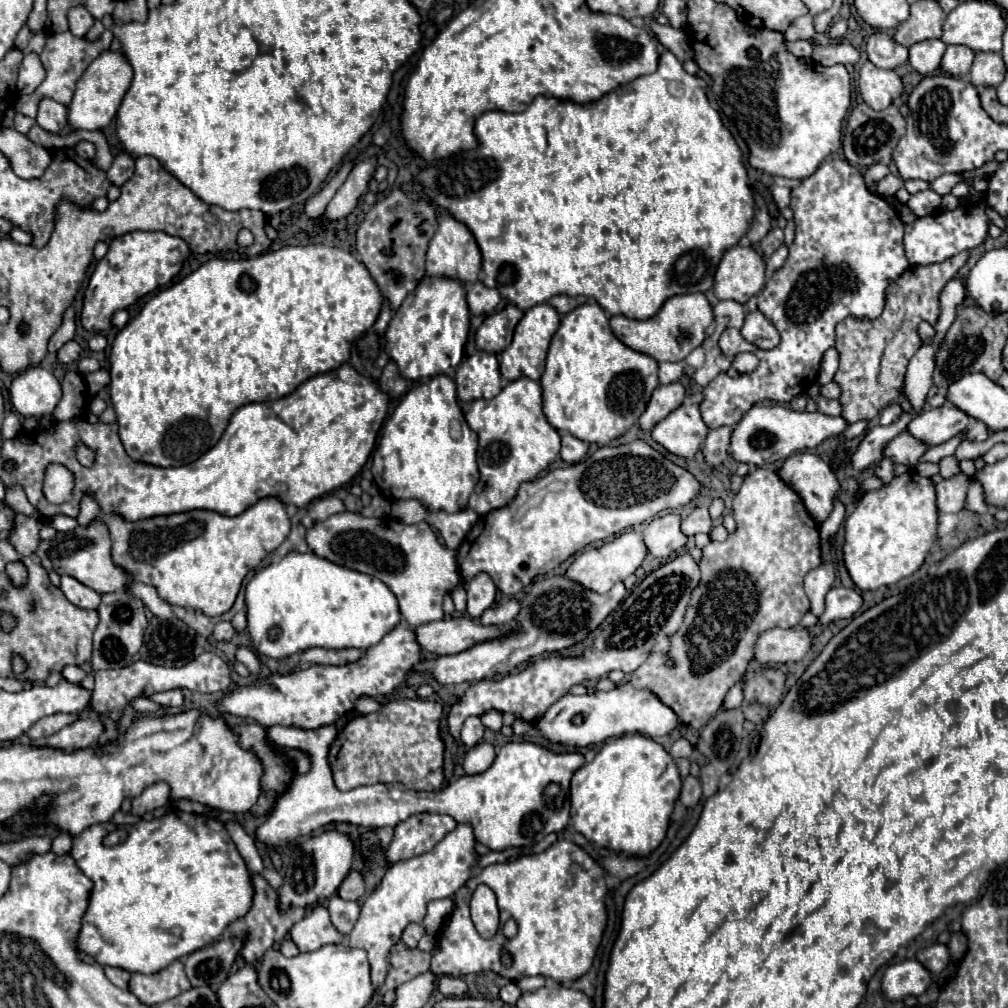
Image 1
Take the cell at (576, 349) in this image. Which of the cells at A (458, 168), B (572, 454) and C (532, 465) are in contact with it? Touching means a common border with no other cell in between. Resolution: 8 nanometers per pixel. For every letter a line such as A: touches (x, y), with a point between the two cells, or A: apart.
A: touches (599, 305)
B: touches (575, 436)
C: touches (543, 408)

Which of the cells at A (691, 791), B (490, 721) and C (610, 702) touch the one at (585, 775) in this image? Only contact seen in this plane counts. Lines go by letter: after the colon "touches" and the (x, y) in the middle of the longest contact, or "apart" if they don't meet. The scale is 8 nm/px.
A: touches (680, 790)
B: apart
C: touches (631, 732)

